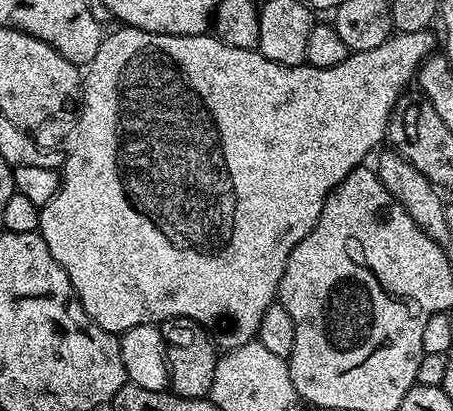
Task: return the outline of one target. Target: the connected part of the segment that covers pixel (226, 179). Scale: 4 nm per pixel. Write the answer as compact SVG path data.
M125 26L115 29L111 36L110 33L103 35L96 58L85 65L77 132L60 168L62 185L56 198L40 209L38 231L44 242L48 242L52 258L56 258L64 274L68 274L84 310L104 330L121 334L132 330L132 326L161 325L163 320L183 316L192 318L213 333L219 349L244 346L257 337L264 310L275 303L288 254L292 254L292 250L316 226L330 191L344 182L351 170L359 167L365 161L362 159L379 147L378 143L386 140L386 127L396 102L411 87L420 65L435 51L433 31L391 34L384 43L376 46L376 50L350 53L340 66L314 68L305 63L289 68L264 58L255 49L228 46L213 34L173 36Z

